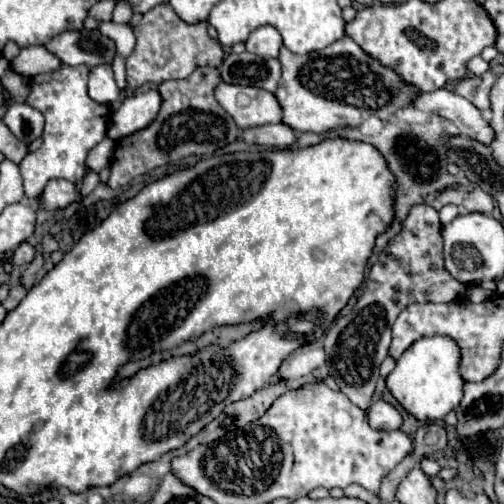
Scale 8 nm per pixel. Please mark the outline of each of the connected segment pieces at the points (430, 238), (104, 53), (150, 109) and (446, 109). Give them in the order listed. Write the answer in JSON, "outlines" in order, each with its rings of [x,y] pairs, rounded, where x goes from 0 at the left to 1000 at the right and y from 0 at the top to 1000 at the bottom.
{"outlines":[[[[855,409],[815,413],[800,456],[752,504],[752,520],[736,532],[728,571],[688,627],[673,627],[645,663],[645,702],[653,746],[673,762],[677,778],[712,810],[728,813],[752,750],[752,726],[772,702],[776,647],[804,607],[819,599],[899,599],[923,583],[927,567],[907,560],[879,528],[879,472],[871,421]]],[[[173,56],[121,63],[121,67],[105,71],[105,79],[97,79],[97,87],[89,87],[89,95],[133,131],[169,127],[181,135],[181,131],[196,131],[196,127],[220,127],[224,111],[228,111],[224,79],[200,71],[196,63],[188,75],[188,60],[173,60]]],[[[292,179],[288,187],[264,187],[244,198],[244,206],[220,226],[220,246],[212,254],[216,278],[248,274],[276,262],[300,246],[319,214],[319,190],[312,179]]],[[[891,175],[827,183],[815,210],[839,222],[863,222],[895,238],[911,254],[915,270],[938,274],[962,290],[978,282],[978,254],[970,254],[970,242],[954,230],[954,222],[931,198]]]]}

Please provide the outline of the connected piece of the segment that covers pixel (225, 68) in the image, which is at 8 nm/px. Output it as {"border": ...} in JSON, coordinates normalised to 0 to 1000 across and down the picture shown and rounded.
{"border":[[[482,103],[482,107],[454,107],[442,119],[435,143],[450,163],[514,171],[534,183],[546,183],[558,151],[558,127],[550,115],[518,115],[498,103]]]}

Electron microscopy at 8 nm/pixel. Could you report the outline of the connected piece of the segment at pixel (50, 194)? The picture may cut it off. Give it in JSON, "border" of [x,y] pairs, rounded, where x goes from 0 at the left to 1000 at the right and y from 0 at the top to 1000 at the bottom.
{"border":[[[97,357],[89,369],[89,381],[73,393],[73,413],[85,417],[113,417],[113,413],[133,413],[137,405],[157,397],[153,369],[141,365],[137,357]]]}

